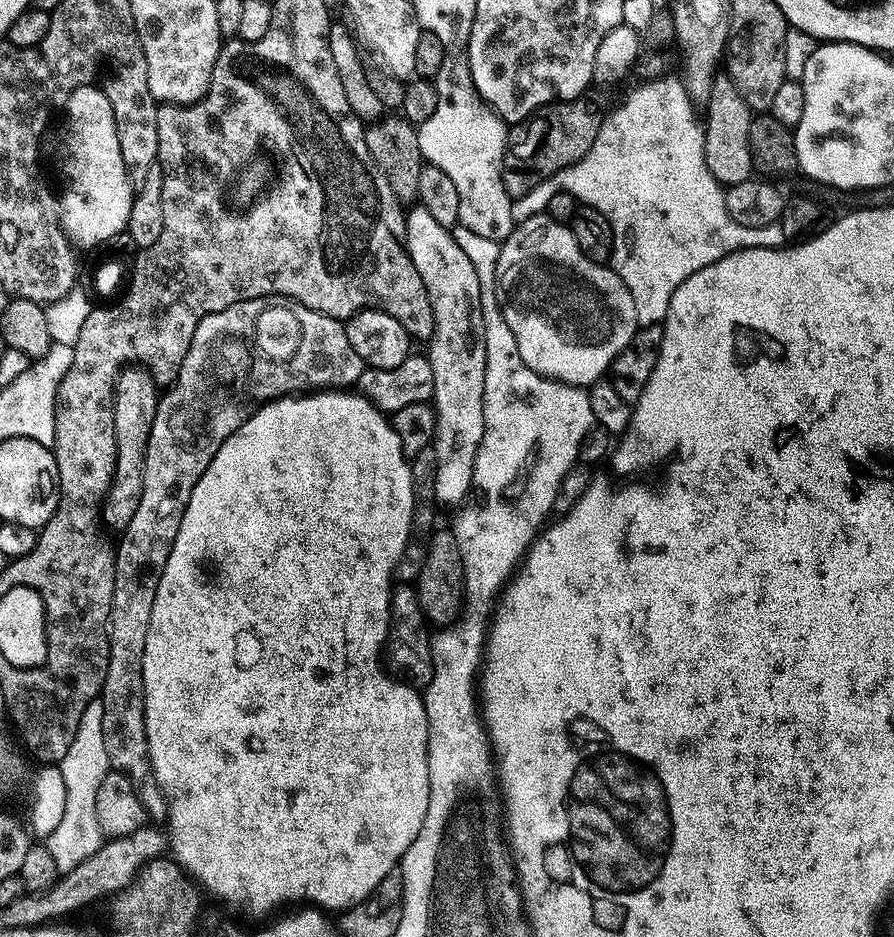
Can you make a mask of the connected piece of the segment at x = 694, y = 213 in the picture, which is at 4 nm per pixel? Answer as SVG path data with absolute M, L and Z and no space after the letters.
M676 78L676 80L652 80L649 84L644 85L642 88L636 89L628 98L628 101L625 102L621 108L616 108L607 113L604 117L604 124L598 130L598 138L594 138L594 146L590 146L590 150L588 153L583 156L581 160L576 164L571 164L568 168L564 169L562 173L562 179L564 179L564 184L562 184L563 191L568 192L572 196L575 196L577 201L585 208L596 208L600 213L602 213L605 218L608 219L608 225L612 227L612 255L610 257L610 266L616 271L618 274L618 278L622 278L622 282L626 286L626 290L630 290L630 298L634 298L634 314L636 315L636 323L640 326L647 326L650 324L660 324L661 321L667 317L668 307L670 306L670 298L676 295L676 288L678 286L682 286L682 282L686 282L687 280L691 280L694 274L698 274L703 270L706 266L710 266L711 264L717 264L722 258L726 258L727 256L737 255L743 250L743 248L783 248L785 247L786 241L784 238L784 231L780 229L779 223L774 223L768 226L762 226L761 228L755 228L754 226L744 226L741 222L736 222L734 218L731 217L729 210L727 210L726 206L726 198L725 198L725 189L717 182L716 179L710 174L710 170L708 167L704 165L704 125L698 119L696 121L696 112L694 109L694 101L691 96L689 96L686 89L684 89L684 81L683 79Z

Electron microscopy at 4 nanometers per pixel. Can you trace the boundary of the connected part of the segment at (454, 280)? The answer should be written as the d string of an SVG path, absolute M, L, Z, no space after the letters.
M421 206L407 209L404 243L408 246L410 262L414 262L414 270L418 270L418 278L422 278L422 286L426 286L426 294L430 294L430 306L434 310L434 334L427 341L426 355L430 370L434 370L431 403L436 411L436 433L432 441L435 498L439 505L457 507L471 493L474 458L484 429L486 330L478 273L451 231Z

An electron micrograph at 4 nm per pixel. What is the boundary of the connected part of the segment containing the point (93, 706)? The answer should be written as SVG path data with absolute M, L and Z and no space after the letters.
M99 699L86 706L86 711L82 713L82 722L78 722L78 734L74 734L74 742L70 742L66 758L58 762L62 782L65 783L66 810L62 810L62 819L58 822L58 827L46 837L46 847L62 874L74 870L78 862L84 862L102 843L98 814L94 814L94 802L98 798L98 786L110 770L106 742L102 742L103 713L104 707Z

